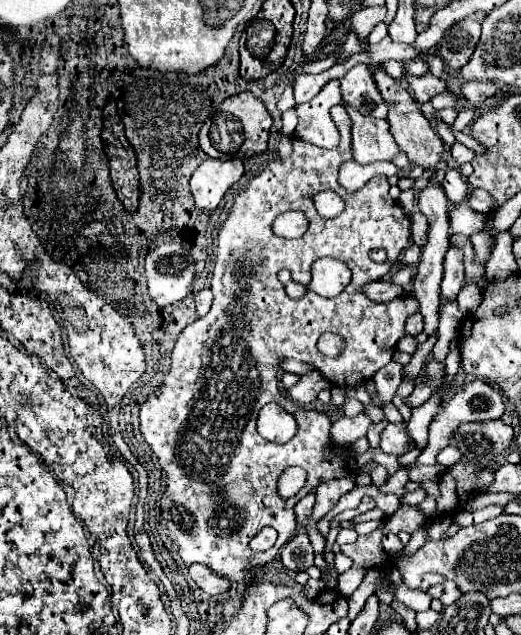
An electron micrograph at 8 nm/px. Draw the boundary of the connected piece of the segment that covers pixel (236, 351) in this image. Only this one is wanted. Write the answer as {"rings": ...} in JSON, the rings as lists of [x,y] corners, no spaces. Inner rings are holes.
{"rings":[[[341,104],[333,106],[331,118],[335,120],[335,126],[341,132],[341,142],[337,148],[323,150],[309,142],[301,142],[299,138],[293,136],[291,138],[291,142],[293,142],[291,156],[285,160],[277,158],[277,160],[269,162],[263,168],[263,172],[253,180],[255,184],[273,184],[273,196],[263,198],[263,196],[259,196],[257,188],[247,186],[235,198],[235,204],[233,204],[229,216],[225,218],[225,222],[219,228],[217,260],[215,260],[213,278],[211,278],[211,290],[215,296],[213,306],[205,316],[197,318],[193,324],[189,324],[179,334],[179,342],[175,342],[175,348],[171,352],[171,366],[169,366],[169,372],[167,372],[163,384],[151,396],[147,396],[147,400],[139,408],[139,430],[145,438],[145,442],[149,444],[149,448],[155,452],[155,456],[161,464],[161,470],[167,476],[167,486],[155,488],[147,496],[155,496],[153,502],[157,502],[157,496],[159,496],[161,524],[167,526],[167,534],[173,542],[159,528],[153,528],[153,542],[149,542],[145,532],[139,532],[139,544],[137,544],[139,556],[141,556],[141,550],[151,544],[151,554],[149,554],[151,562],[147,562],[145,558],[143,558],[143,562],[151,568],[151,572],[155,576],[157,576],[157,570],[161,570],[161,564],[157,562],[157,556],[155,556],[155,542],[177,544],[179,554],[185,564],[195,564],[195,562],[205,564],[215,574],[229,578],[233,584],[239,584],[241,580],[245,580],[247,572],[251,568],[263,566],[265,562],[271,562],[275,558],[275,552],[279,552],[279,548],[285,542],[289,542],[291,536],[295,536],[295,512],[293,512],[295,504],[305,494],[309,494],[319,482],[331,480],[331,478],[341,478],[341,476],[349,474],[349,470],[357,468],[357,464],[353,462],[351,452],[347,448],[343,450],[343,448],[337,448],[331,444],[331,436],[329,436],[331,420],[325,413],[305,410],[303,406],[297,406],[295,402],[291,402],[283,394],[279,394],[277,362],[281,358],[297,358],[303,362],[311,362],[325,378],[329,378],[331,384],[337,384],[343,388],[363,384],[369,378],[373,378],[373,374],[391,360],[397,342],[405,336],[405,318],[419,310],[419,302],[409,293],[395,298],[387,304],[375,304],[375,302],[367,300],[367,296],[361,290],[363,284],[367,284],[371,280],[381,280],[383,276],[389,274],[389,270],[393,268],[393,262],[409,246],[411,222],[409,222],[409,216],[399,206],[399,202],[389,196],[387,176],[371,178],[365,184],[365,188],[361,188],[357,194],[349,194],[339,186],[339,182],[337,182],[339,164],[345,160],[351,160],[351,120]],[[321,190],[333,190],[345,200],[345,210],[339,216],[323,218],[317,214],[311,198],[313,198],[313,194],[317,194]],[[287,210],[303,210],[307,214],[307,218],[311,220],[309,230],[297,240],[277,238],[271,232],[273,218],[277,218],[281,212],[287,212]],[[371,248],[385,248],[387,256],[389,256],[387,262],[383,262],[383,264],[373,262],[369,258]],[[323,256],[331,256],[331,258],[345,262],[349,266],[349,270],[353,272],[351,284],[337,298],[321,298],[319,294],[307,290],[301,298],[291,300],[285,292],[285,286],[277,278],[277,272],[281,268],[287,268],[291,272],[293,282],[309,286],[311,264]],[[323,332],[335,332],[345,338],[345,350],[337,360],[325,358],[317,350],[317,340]],[[209,346],[211,346],[211,374],[201,374],[201,370],[205,370],[205,362],[209,362]],[[269,402],[279,404],[289,414],[293,414],[297,420],[297,434],[285,444],[269,442],[269,440],[261,438],[255,430],[259,410]],[[183,428],[184,430],[191,428],[193,434],[181,434]],[[289,466],[301,466],[309,476],[307,476],[305,486],[295,496],[281,498],[277,494],[277,480]],[[263,526],[273,526],[279,532],[279,538],[273,548],[269,548],[265,552],[253,552],[249,548],[249,540]]]}

